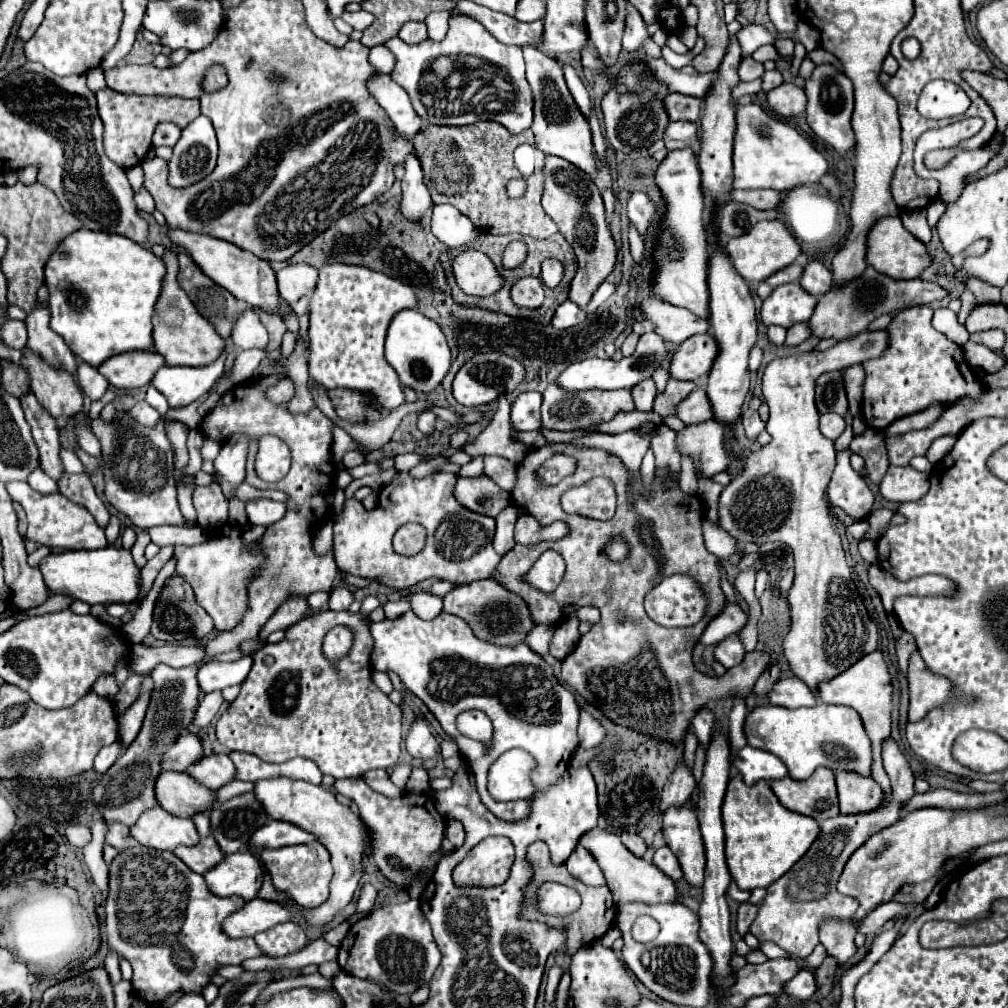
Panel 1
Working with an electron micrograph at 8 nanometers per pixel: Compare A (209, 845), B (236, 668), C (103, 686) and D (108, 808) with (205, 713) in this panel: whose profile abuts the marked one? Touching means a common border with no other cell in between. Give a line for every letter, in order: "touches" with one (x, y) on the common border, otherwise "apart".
A: apart
B: touches (213, 691)
C: apart
D: touches (194, 713)

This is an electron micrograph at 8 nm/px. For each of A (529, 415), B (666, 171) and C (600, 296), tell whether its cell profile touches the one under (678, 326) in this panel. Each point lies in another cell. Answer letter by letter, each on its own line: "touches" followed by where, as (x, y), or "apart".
A: apart
B: touches (685, 308)
C: apart

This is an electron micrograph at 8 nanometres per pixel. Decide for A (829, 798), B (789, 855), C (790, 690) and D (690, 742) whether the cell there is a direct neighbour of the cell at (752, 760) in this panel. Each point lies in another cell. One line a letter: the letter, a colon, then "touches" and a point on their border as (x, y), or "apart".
A: touches (779, 779)
B: touches (750, 784)
C: apart
D: apart

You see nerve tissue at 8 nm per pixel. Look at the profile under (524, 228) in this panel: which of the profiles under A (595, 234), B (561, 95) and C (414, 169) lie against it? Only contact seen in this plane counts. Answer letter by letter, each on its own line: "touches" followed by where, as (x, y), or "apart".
A: touches (543, 207)
B: touches (534, 135)
C: touches (424, 175)

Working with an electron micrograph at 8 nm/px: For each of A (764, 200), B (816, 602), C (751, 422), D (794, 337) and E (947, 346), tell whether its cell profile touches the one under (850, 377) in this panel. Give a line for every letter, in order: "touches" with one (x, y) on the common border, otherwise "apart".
A: apart
B: touches (851, 366)
C: apart
D: apart
E: touches (862, 388)

